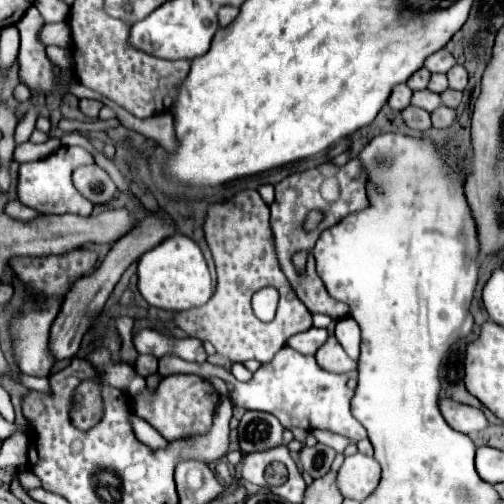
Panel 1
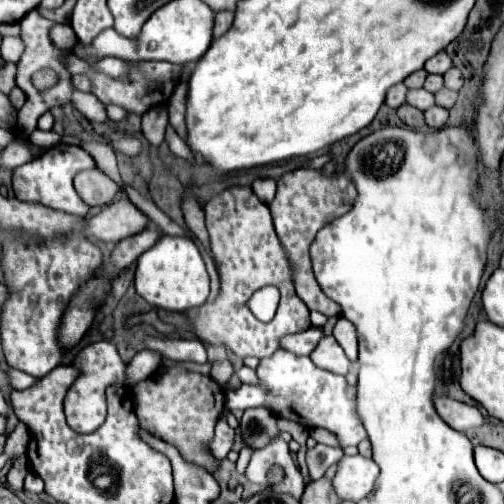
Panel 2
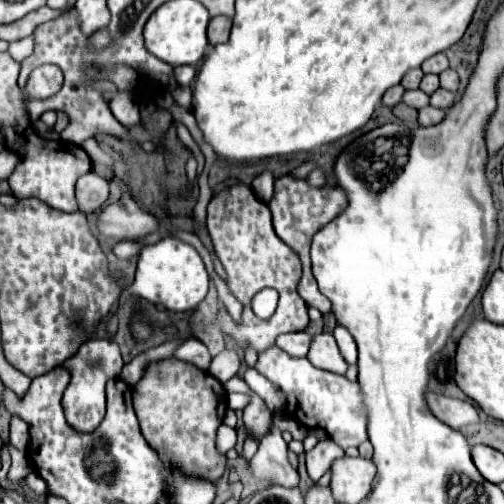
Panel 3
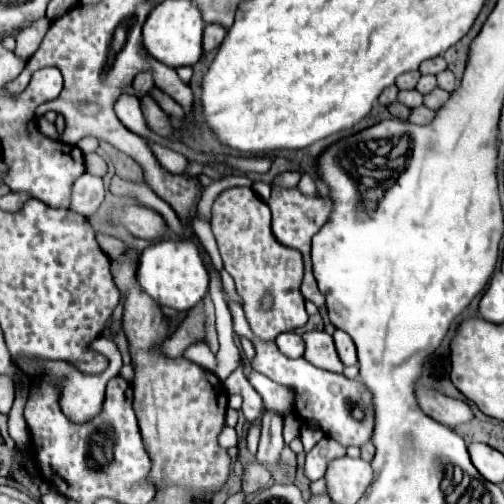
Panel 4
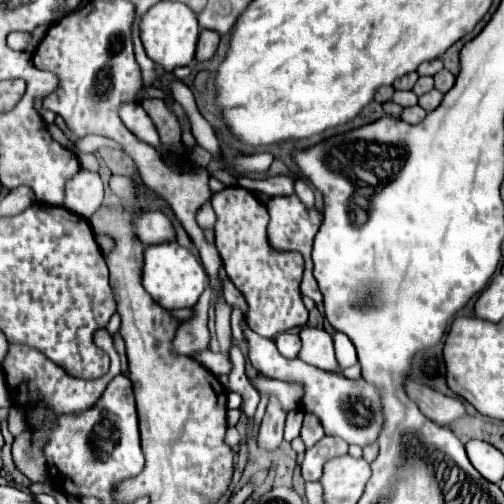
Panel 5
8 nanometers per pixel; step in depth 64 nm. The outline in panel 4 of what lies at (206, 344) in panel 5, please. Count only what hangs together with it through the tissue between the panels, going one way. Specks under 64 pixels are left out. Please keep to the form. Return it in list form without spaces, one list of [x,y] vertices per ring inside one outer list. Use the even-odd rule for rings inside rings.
[[[204,300],[188,312],[188,316],[176,328],[176,332],[168,338],[168,342],[162,344],[162,352],[166,356],[178,358],[178,356],[182,356],[182,352],[188,346],[196,344],[198,340],[204,340],[204,310],[202,310],[202,304],[204,304]]]

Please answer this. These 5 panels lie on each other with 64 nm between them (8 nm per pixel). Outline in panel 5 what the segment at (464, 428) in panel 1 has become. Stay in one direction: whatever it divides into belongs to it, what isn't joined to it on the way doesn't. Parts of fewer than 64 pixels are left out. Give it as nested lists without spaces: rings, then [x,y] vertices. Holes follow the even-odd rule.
[[[408,378],[404,388],[406,388],[406,394],[418,404],[420,412],[440,426],[446,426],[448,422],[462,418],[466,414],[464,404],[458,398],[444,396],[444,394],[436,392],[434,388],[428,388],[420,382],[414,382]]]

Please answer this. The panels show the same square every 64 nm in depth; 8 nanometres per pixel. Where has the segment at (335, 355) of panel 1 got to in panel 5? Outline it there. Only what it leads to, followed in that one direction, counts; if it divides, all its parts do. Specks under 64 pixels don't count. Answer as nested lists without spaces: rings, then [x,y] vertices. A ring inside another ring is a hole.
[[[304,326],[300,330],[300,340],[302,340],[302,350],[298,354],[300,360],[320,370],[338,370],[338,362],[334,358],[334,342],[326,330]]]

